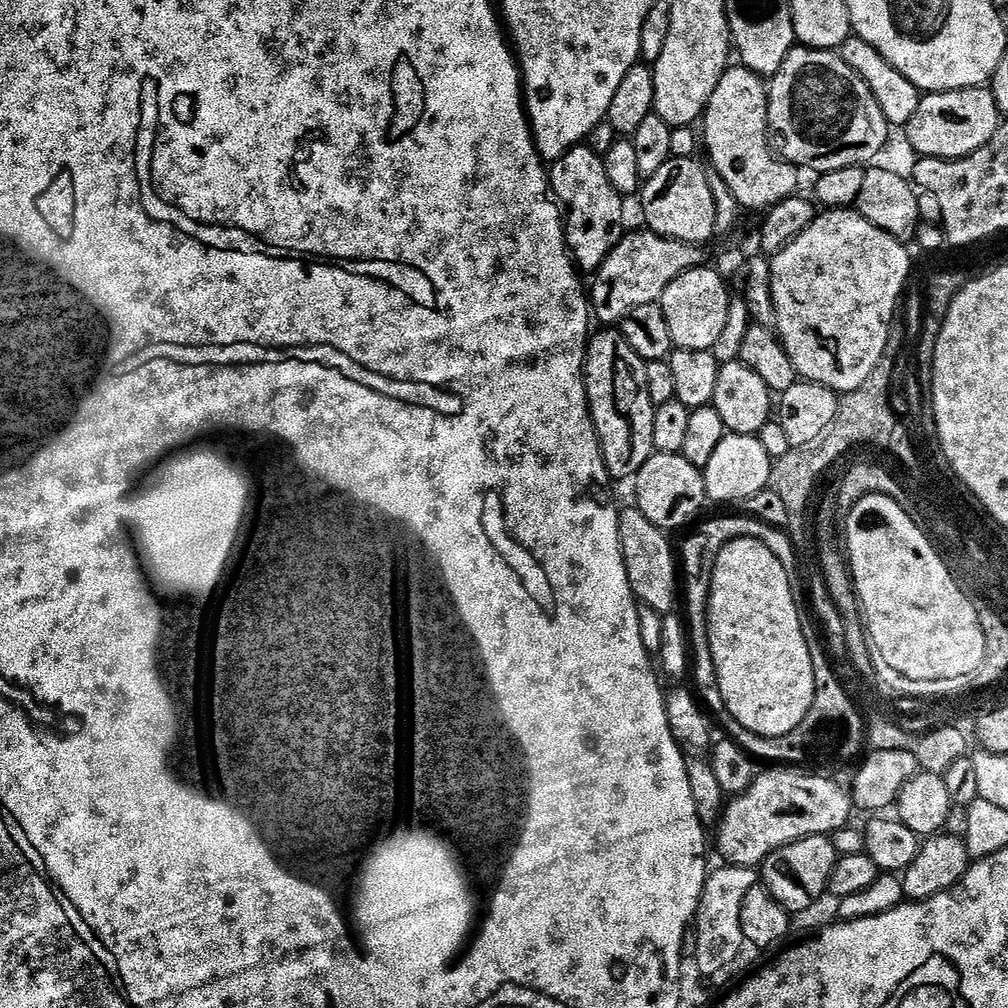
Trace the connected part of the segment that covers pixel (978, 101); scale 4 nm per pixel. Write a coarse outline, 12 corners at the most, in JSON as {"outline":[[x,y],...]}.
{"outline":[[991,87],[921,95],[917,157],[957,160],[1002,123]]}

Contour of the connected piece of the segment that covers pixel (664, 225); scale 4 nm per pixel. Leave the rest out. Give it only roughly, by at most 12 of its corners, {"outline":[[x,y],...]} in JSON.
{"outline":[[673,156],[643,181],[651,231],[687,244],[715,237],[702,163]]}

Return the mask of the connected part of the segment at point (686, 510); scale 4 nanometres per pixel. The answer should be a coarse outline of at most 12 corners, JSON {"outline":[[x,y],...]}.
{"outline":[[653,452],[635,473],[635,507],[687,529],[708,500],[703,471]]}

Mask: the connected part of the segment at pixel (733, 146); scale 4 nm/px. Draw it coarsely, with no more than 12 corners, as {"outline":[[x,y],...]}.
{"outline":[[722,74],[702,117],[707,159],[741,209],[795,197],[801,169],[778,158],[768,88]]}

